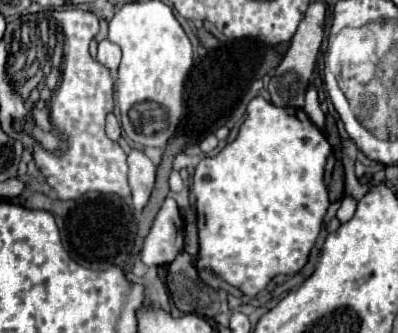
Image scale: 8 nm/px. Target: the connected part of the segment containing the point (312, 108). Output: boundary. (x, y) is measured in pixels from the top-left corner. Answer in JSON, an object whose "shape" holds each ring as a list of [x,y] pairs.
{"shape":[[[310,85],[310,87],[308,87],[304,111],[306,111],[306,115],[310,117],[310,121],[312,121],[312,123],[314,123],[318,129],[324,129],[324,113],[322,113],[322,109],[320,109],[318,95],[316,95],[316,89],[314,89],[314,85]]]}

